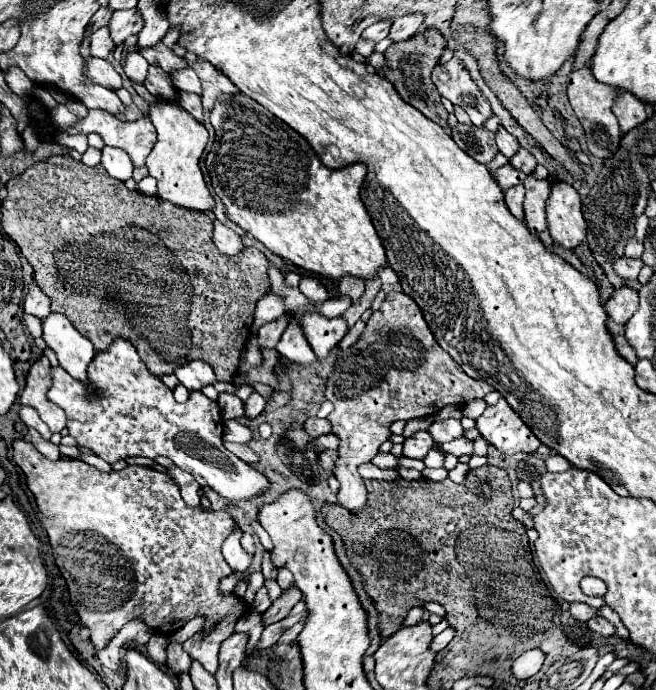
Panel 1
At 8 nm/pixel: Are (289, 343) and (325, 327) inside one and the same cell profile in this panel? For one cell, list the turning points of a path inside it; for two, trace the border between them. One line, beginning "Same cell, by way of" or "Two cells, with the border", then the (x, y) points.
Two cells, with the border (297, 318), (304, 329), (304, 334), (312, 350), (316, 353), (317, 359)

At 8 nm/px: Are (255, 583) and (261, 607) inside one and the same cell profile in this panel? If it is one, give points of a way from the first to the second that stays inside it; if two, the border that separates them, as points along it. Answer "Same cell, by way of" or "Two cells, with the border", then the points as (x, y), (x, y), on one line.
Two cells, with the border (250, 606), (253, 604), (255, 600), (256, 593), (261, 589), (262, 586), (265, 585)

